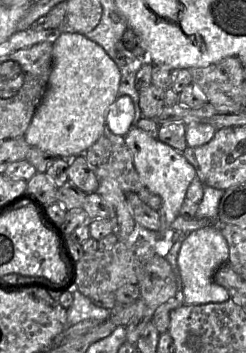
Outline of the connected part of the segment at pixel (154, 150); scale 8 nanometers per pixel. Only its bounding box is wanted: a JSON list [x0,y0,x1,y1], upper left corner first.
[124,126,196,235]

